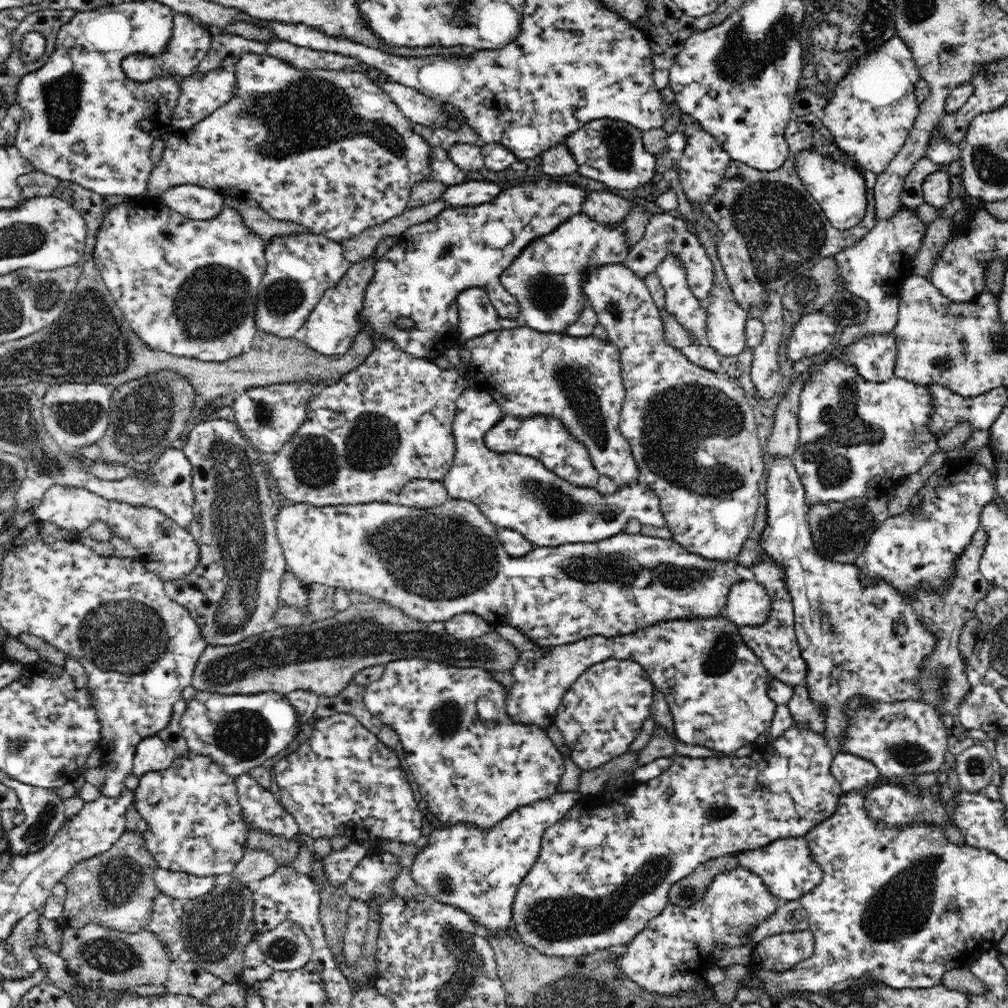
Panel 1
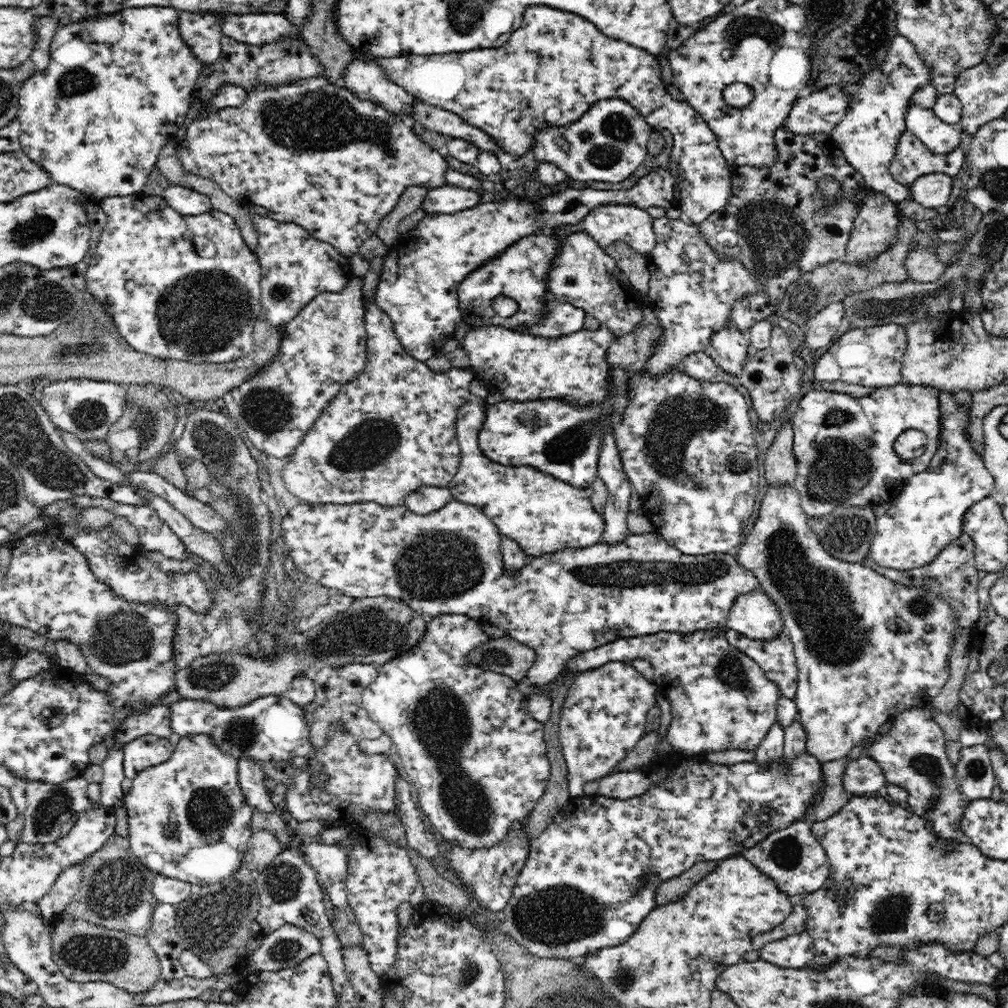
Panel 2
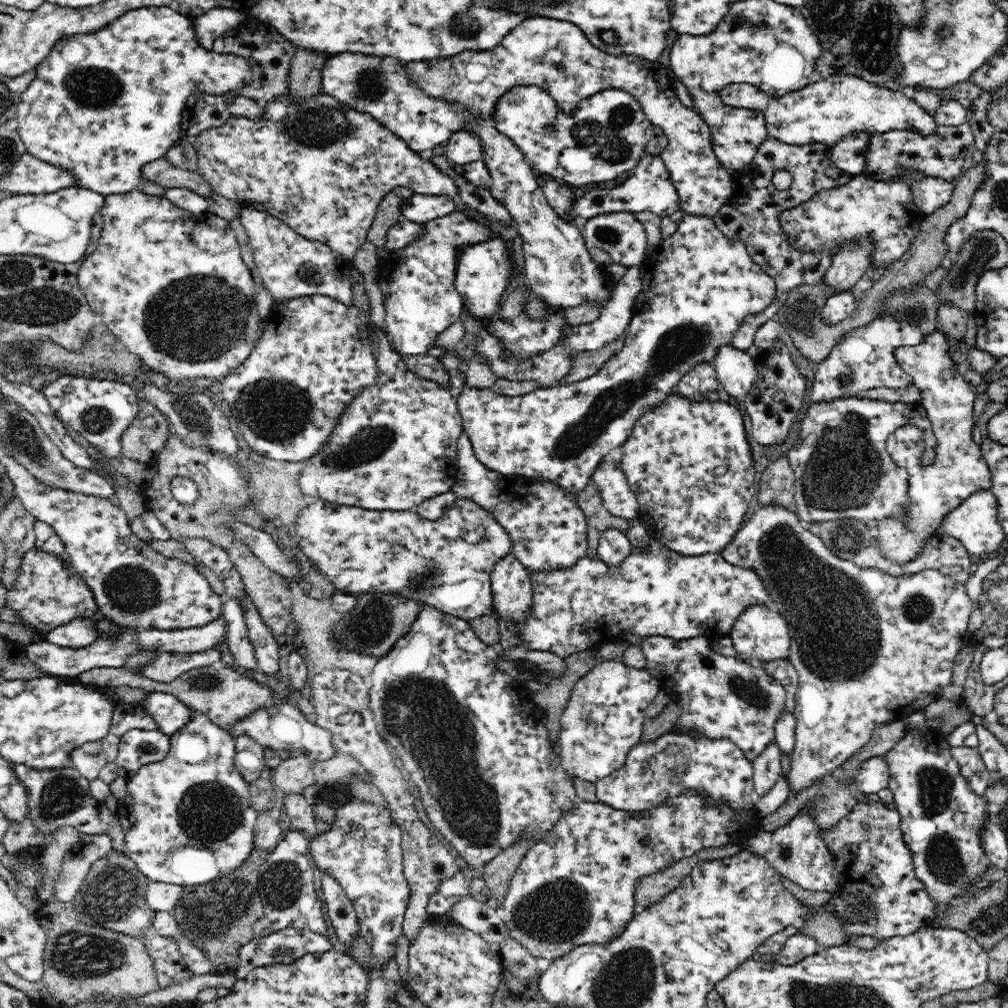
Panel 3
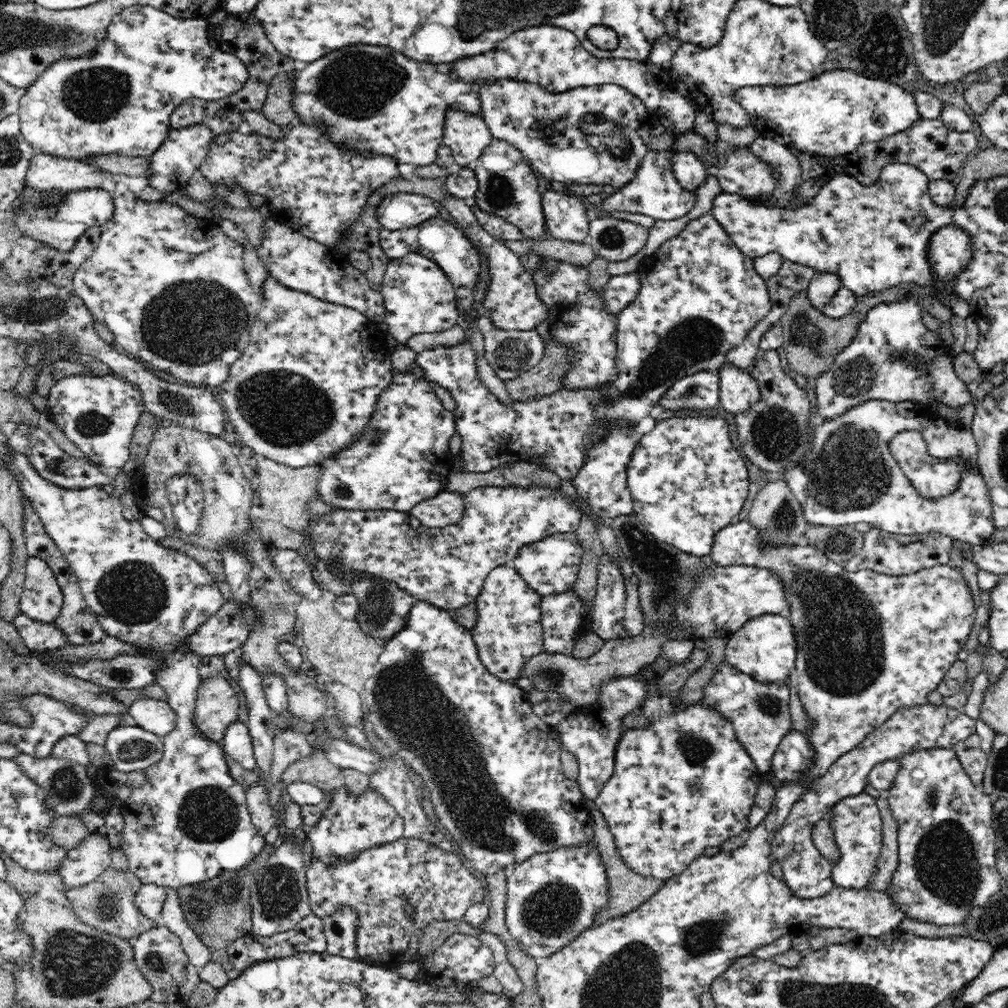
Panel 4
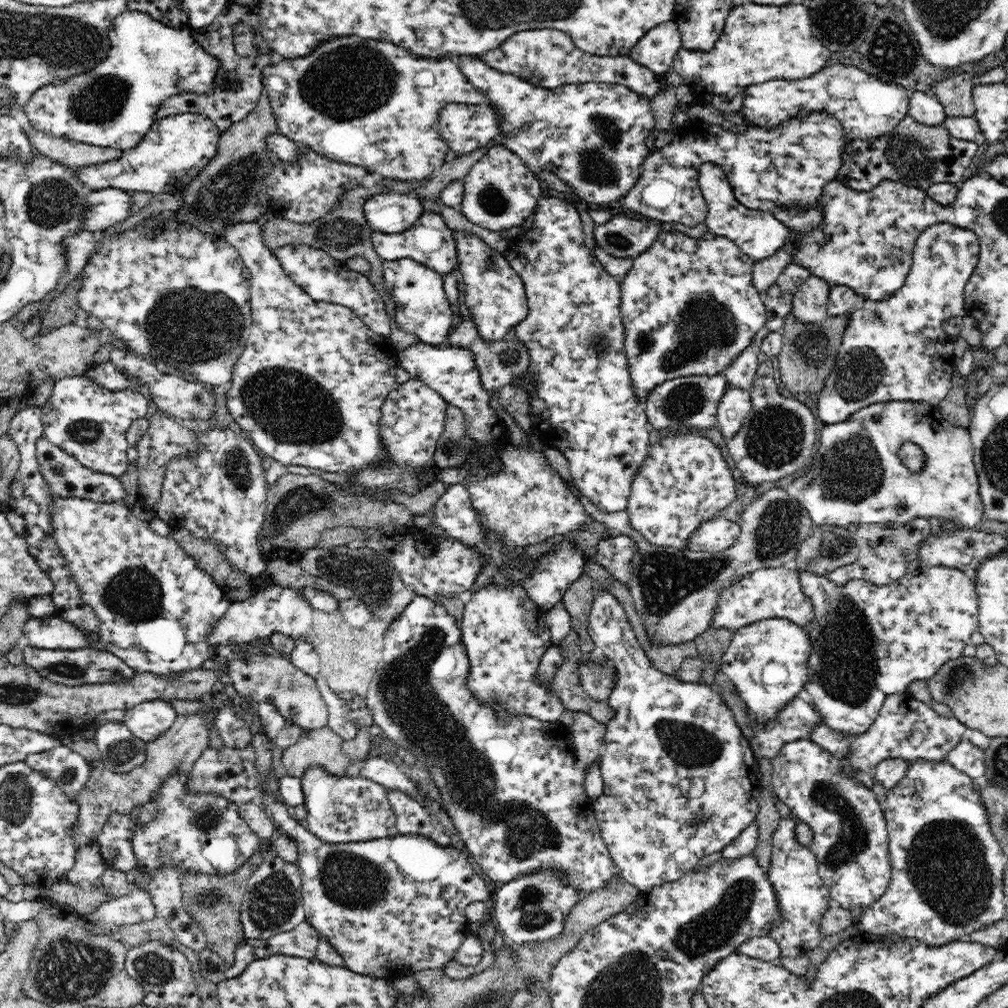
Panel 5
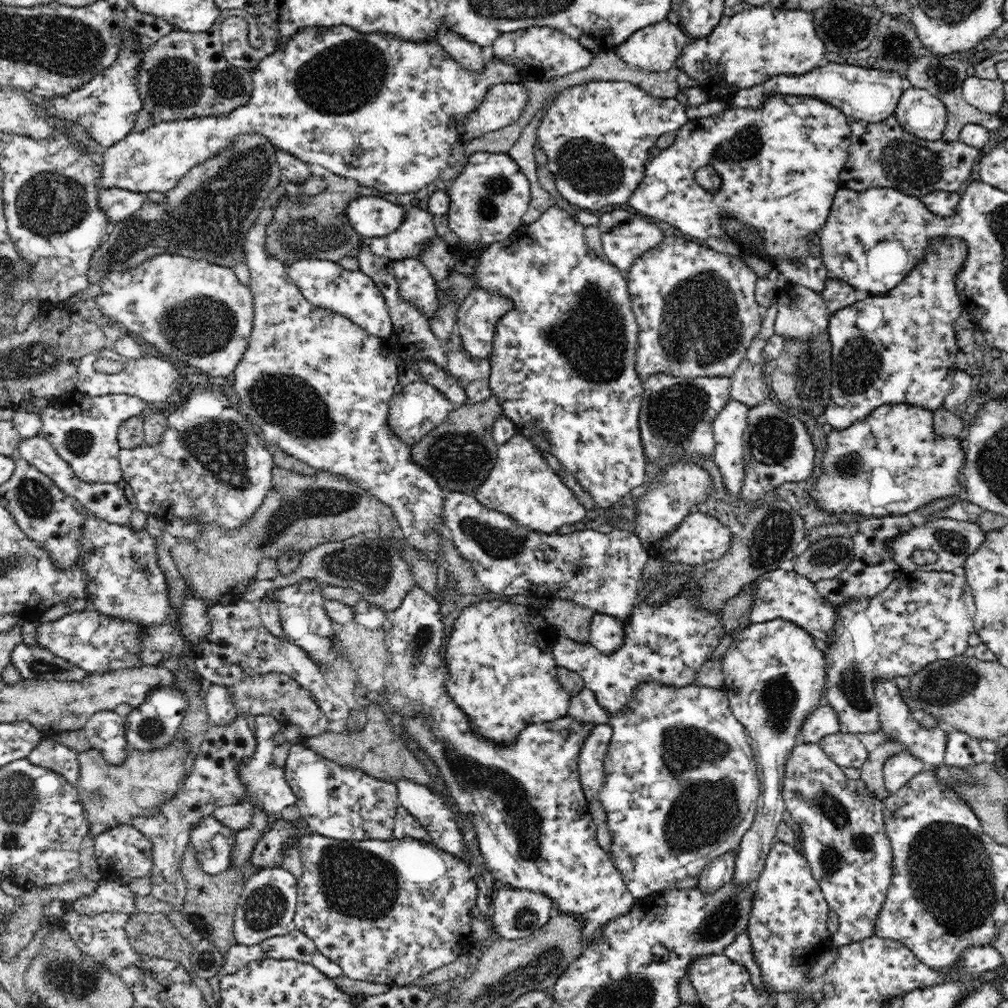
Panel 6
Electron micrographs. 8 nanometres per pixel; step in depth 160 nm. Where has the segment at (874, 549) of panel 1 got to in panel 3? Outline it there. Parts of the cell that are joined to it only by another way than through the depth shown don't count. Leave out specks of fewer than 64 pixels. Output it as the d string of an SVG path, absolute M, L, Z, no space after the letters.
M937 330L926 335L924 342L911 347L898 347L896 360L904 372L912 378L912 383L920 389L921 404L931 420L933 433L937 440L936 456L927 466L920 463L924 442L922 432L914 426L902 426L892 432L886 441L886 450L894 462L902 468L908 468L910 480L909 512L900 517L886 517L878 522L878 548L894 563L911 563L914 558L924 554L926 544L933 539L936 528L942 526L944 518L958 508L968 496L992 488L991 469L984 460L981 446L972 439L974 426L974 399L979 390L966 382L956 371L952 357L948 355L946 335Z

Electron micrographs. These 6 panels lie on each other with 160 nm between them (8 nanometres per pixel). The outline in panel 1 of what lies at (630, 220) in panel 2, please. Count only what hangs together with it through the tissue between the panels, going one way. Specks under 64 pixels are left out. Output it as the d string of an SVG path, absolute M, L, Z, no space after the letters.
M599 190L586 192L582 212L594 217L600 224L617 224L623 222L630 212L632 202L620 195Z

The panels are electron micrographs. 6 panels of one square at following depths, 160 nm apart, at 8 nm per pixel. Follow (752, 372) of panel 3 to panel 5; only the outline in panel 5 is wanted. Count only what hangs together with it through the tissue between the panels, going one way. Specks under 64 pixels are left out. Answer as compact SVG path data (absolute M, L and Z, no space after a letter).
M726 386L726 392L717 406L718 428L724 440L730 441L740 430L744 418L751 411L751 393L737 386Z

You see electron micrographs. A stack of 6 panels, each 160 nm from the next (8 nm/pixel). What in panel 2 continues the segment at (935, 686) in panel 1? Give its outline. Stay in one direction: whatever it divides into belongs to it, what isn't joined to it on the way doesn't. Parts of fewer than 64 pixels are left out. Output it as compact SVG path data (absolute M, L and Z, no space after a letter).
M962 533L957 539L952 540L939 556L925 567L912 570L901 571L893 568L878 567L876 563L866 557L861 563L868 568L877 570L880 574L887 576L890 580L906 586L924 587L924 590L934 591L936 595L942 595L952 607L954 607L955 620L961 628L972 629L973 625L979 620L980 607L979 596L977 593L978 583L981 574L975 565L974 542L971 536Z

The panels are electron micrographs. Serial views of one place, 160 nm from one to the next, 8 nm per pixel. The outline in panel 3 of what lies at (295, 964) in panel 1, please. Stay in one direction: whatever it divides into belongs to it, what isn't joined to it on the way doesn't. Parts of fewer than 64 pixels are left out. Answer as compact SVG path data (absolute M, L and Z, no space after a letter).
M292 927L279 930L265 937L254 937L239 950L240 964L234 972L236 979L244 979L248 973L256 968L270 964L292 964L305 954L323 953L332 949L330 940L324 934L312 932L308 929L295 929Z

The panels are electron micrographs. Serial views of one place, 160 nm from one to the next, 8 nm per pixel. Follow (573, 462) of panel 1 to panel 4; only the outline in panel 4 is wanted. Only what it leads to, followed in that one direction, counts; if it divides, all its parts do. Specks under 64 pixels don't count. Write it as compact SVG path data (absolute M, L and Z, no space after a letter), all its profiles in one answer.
M704 214L704 216L698 216L696 220L690 220L685 225L684 230L675 236L667 240L658 250L655 250L652 254L644 257L638 265L636 272L640 273L640 291L636 295L636 298L632 300L630 304L623 311L620 311L617 317L617 358L616 360L616 380L612 380L606 385L597 385L596 388L561 388L560 390L548 394L548 396L529 397L528 400L512 400L504 405L500 403L496 396L488 390L488 387L478 377L478 371L476 371L476 351L472 349L472 345L465 340L464 342L455 344L451 347L439 346L434 347L432 350L422 351L417 353L415 363L420 367L420 370L424 373L425 380L429 382L435 382L443 386L448 392L450 392L453 401L453 412L456 417L455 429L456 435L460 436L461 451L459 452L460 460L454 462L453 472L488 472L498 467L514 466L516 463L533 462L534 457L540 457L540 468L548 471L552 471L557 474L561 480L574 480L576 475L580 472L587 458L587 452L590 448L594 447L594 444L598 443L600 439L606 438L610 434L610 428L612 427L634 427L650 414L650 410L659 406L660 400L662 400L664 393L677 381L683 379L686 376L690 376L695 372L702 372L704 370L718 371L727 362L727 354L736 348L737 345L744 342L744 338L748 336L748 332L752 330L753 326L756 326L757 322L760 322L764 316L770 312L771 309L771 297L769 296L768 286L763 277L756 272L753 259L746 256L737 246L732 242L728 233L720 226L718 220L714 216Z

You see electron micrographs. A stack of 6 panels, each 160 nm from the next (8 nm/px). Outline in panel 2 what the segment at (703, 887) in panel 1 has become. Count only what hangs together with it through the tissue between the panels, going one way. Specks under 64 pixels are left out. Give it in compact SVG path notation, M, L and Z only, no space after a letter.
M704 861L696 863L682 875L675 876L674 879L665 880L655 892L655 902L658 906L668 904L672 901L682 899L696 883L711 873L718 866L719 861Z

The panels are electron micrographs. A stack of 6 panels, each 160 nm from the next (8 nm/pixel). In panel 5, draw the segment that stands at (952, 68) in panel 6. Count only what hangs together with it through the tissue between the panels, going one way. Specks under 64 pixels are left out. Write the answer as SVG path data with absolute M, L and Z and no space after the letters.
M964 72L963 74L952 74L948 78L934 82L932 92L943 104L946 117L974 117L976 109L972 89L976 85L972 79L972 74Z

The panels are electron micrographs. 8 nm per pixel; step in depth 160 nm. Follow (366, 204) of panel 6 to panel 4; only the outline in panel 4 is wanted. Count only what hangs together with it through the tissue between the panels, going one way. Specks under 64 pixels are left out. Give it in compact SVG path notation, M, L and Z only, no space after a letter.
M396 193L380 201L375 211L383 228L404 229L438 216L438 204L428 196Z

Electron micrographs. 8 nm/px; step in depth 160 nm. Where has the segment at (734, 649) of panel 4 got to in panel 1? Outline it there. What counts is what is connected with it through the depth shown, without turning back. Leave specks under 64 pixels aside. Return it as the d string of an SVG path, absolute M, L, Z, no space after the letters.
M742 580L732 584L727 593L723 615L739 628L764 625L769 618L771 600L758 581Z

